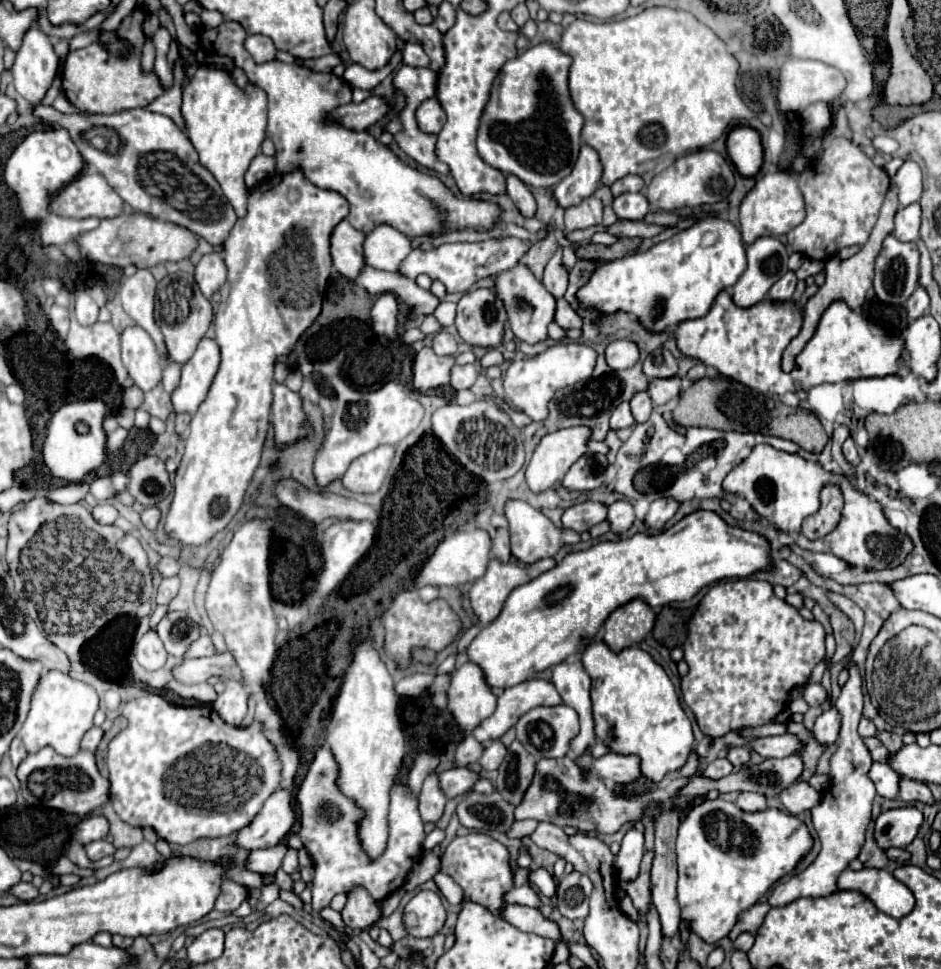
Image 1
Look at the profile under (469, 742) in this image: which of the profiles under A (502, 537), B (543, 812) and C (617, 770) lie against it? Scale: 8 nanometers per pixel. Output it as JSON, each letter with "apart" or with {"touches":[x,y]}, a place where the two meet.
{"A":"apart","B":"apart","C":"apart"}

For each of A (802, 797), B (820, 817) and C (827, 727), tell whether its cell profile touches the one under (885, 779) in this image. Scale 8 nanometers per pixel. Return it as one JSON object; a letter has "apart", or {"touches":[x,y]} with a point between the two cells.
{"A":"apart","B":{"touches":[871,780]},"C":"apart"}

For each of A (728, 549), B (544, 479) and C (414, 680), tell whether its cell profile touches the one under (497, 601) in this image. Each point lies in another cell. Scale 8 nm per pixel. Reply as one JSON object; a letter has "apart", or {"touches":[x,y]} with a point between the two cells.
{"A":{"touches":[515,588]},"B":"apart","C":"apart"}

